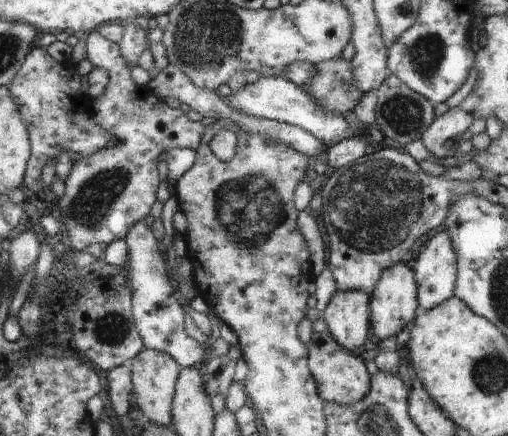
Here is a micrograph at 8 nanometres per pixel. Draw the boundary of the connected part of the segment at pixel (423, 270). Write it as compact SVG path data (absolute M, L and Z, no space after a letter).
M445 231L435 232L427 242L426 249L410 264L417 280L418 299L422 311L433 310L443 301L453 297L453 291L456 289L456 252L452 250L449 236Z

